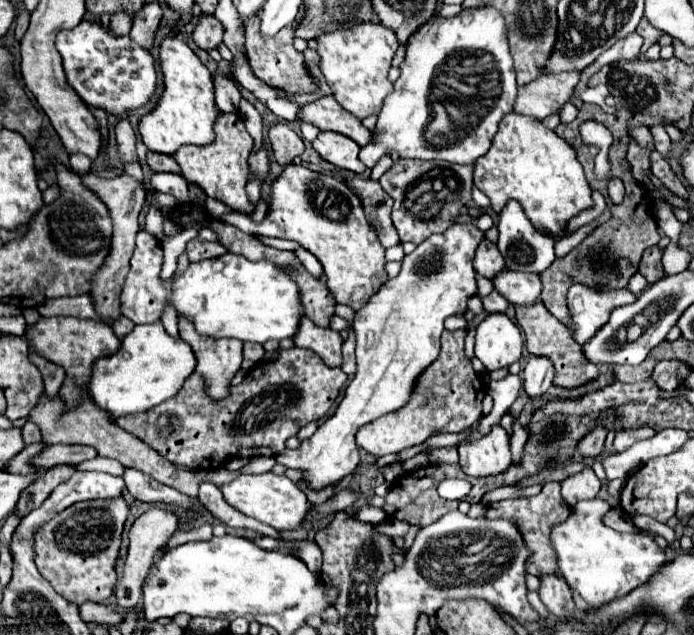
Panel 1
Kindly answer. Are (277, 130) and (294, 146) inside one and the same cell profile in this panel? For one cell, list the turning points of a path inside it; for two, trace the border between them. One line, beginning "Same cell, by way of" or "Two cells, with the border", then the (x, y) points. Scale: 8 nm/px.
Same cell, by way of (289, 134)

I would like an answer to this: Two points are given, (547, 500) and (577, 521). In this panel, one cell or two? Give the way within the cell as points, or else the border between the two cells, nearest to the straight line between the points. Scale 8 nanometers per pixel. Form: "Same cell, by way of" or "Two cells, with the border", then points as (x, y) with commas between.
Two cells, with the border (558, 571), (556, 552), (550, 541), (551, 528), (555, 524), (565, 521), (571, 513), (572, 507)

